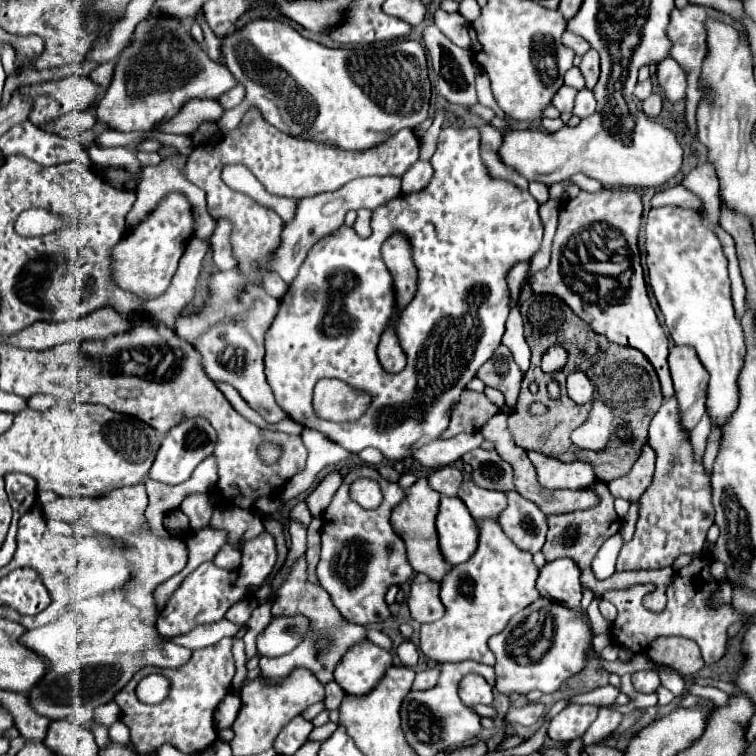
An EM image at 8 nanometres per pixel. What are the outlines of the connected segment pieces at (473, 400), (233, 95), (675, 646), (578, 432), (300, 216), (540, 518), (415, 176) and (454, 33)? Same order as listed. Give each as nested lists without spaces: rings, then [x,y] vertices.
[[[465,389],[461,393],[459,405],[453,411],[451,423],[441,437],[449,439],[459,433],[475,433],[487,423],[487,419],[491,419],[497,413],[499,413],[499,409],[485,397],[485,393]]]
[[[235,85],[231,91],[227,91],[225,95],[221,95],[219,103],[221,103],[225,109],[233,109],[233,107],[237,107],[237,105],[241,103],[243,97],[245,97],[245,89],[243,89],[243,85]]]
[[[659,637],[649,643],[647,655],[651,661],[685,675],[697,673],[705,665],[697,643],[684,637]]]
[[[597,401],[592,408],[588,420],[573,431],[571,439],[581,449],[601,451],[611,437],[613,413],[605,403]]]
[[[368,176],[353,179],[351,183],[343,185],[341,189],[333,191],[333,193],[319,193],[319,195],[313,195],[313,197],[305,197],[305,199],[299,199],[297,201],[297,211],[295,211],[295,217],[285,223],[283,231],[281,231],[281,247],[277,247],[273,253],[271,253],[271,263],[267,265],[271,270],[275,267],[275,271],[279,271],[277,275],[285,281],[285,283],[291,283],[297,275],[297,267],[305,261],[305,255],[307,255],[307,249],[311,249],[319,239],[321,235],[325,233],[331,233],[333,229],[341,227],[343,221],[345,221],[345,215],[347,211],[357,211],[361,207],[365,209],[375,209],[383,203],[387,203],[389,199],[395,199],[397,195],[401,195],[401,178],[393,176]]]
[[[509,491],[507,499],[509,505],[503,515],[499,515],[501,529],[521,551],[537,553],[543,547],[547,533],[547,519],[543,511],[517,491]]]
[[[417,161],[415,165],[409,167],[409,171],[403,175],[403,193],[415,193],[415,191],[423,191],[423,187],[427,187],[427,183],[431,181],[433,175],[433,167],[427,161]]]
[[[437,9],[433,13],[433,21],[441,29],[441,33],[447,35],[455,45],[459,45],[463,49],[471,49],[471,39],[467,33],[469,23],[459,13],[445,13],[445,11]]]

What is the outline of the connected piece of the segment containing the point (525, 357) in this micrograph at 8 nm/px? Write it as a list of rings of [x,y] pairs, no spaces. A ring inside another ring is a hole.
[[[515,305],[509,313],[507,319],[507,329],[503,335],[503,345],[509,347],[509,351],[513,353],[515,363],[521,367],[521,371],[529,369],[529,347],[527,341],[523,337],[523,319],[520,313],[519,305]]]

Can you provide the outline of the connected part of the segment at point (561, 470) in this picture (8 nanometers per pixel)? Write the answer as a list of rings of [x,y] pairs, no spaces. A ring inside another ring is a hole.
[[[527,451],[529,461],[537,469],[539,483],[547,489],[585,489],[589,483],[595,481],[593,467],[583,461],[561,463],[553,457],[541,455],[537,451]]]

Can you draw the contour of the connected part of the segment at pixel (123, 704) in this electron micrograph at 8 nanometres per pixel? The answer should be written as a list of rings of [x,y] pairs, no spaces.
[[[221,639],[213,647],[197,649],[197,651],[193,651],[193,657],[187,661],[187,665],[183,665],[181,669],[171,669],[171,671],[161,669],[161,673],[165,673],[167,677],[177,677],[177,685],[171,687],[169,697],[159,705],[145,705],[137,699],[135,687],[137,687],[139,679],[143,677],[139,673],[123,687],[123,691],[119,691],[115,695],[115,703],[121,709],[121,721],[131,731],[131,743],[139,753],[153,753],[163,743],[171,743],[179,751],[185,751],[185,753],[195,753],[195,751],[201,753],[205,747],[209,747],[217,741],[217,727],[215,727],[215,721],[213,721],[213,713],[215,713],[217,705],[223,701],[223,697],[231,691],[231,679],[235,675],[235,663],[233,663],[233,655],[231,655],[231,639]]]

